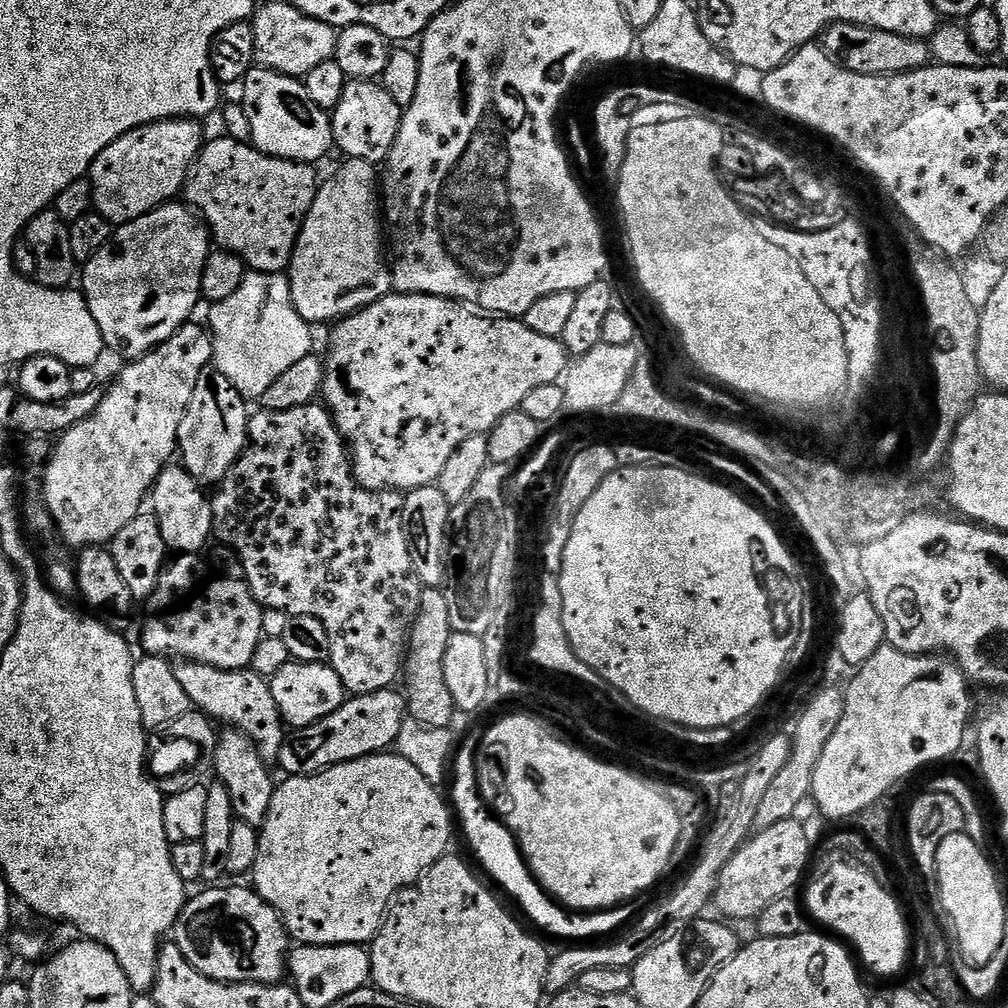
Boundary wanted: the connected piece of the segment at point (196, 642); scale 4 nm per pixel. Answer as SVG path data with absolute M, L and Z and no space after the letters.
M176 554L160 571L158 586L146 602L145 608L148 609L144 612L144 629L140 632L140 640L144 643L143 651L149 656L171 658L176 662L192 660L195 664L205 664L222 670L249 667L254 658L254 650L258 650L261 640L265 639L265 609L252 597L252 591L244 580L225 580L200 559L196 554Z

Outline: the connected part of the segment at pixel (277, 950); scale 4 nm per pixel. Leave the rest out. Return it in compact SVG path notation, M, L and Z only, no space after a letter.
M208 886L205 892L200 892L196 897L189 899L185 903L184 908L180 912L180 916L176 919L176 927L174 929L174 942L178 946L178 950L182 950L182 954L186 958L186 962L190 962L190 966L194 966L194 970L198 970L203 976L209 976L211 980L221 980L224 984L278 984L285 979L286 969L289 967L290 953L290 937L284 928L284 920L275 912L270 905L265 902L261 896L257 894L251 887L245 888L220 888L224 886Z

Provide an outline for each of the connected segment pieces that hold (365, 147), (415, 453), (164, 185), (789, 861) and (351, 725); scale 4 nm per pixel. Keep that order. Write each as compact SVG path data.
M349 80L346 90L342 90L342 98L336 108L331 109L332 138L337 149L341 148L349 160L365 160L377 166L383 165L387 160L390 150L394 146L394 138L398 138L400 117L402 110L390 94L386 94L383 83L375 80Z
M393 291L383 296L378 302L366 306L361 312L356 312L353 316L345 316L332 330L332 337L328 340L328 356L323 357L322 400L331 412L336 428L344 435L344 442L350 449L352 470L356 479L363 488L371 488L374 492L395 490L407 494L414 488L435 485L442 474L442 466L446 466L450 454L454 454L454 450L458 450L458 446L462 446L466 438L483 436L491 432L502 417L519 409L522 398L526 398L530 390L557 383L570 367L570 357L560 339L555 340L546 338L543 334L534 334L534 330L530 330L530 326L526 326L523 319L481 314L467 304L461 304L458 300L447 300L441 296Z
M192 118L156 120L122 134L92 163L92 203L109 224L119 226L142 218L155 208L175 201L183 193L188 177L206 143L206 135Z
M791 819L763 828L745 842L714 881L714 908L716 904L719 915L729 916L724 917L729 921L755 921L770 902L789 895L808 864L808 831L805 825Z
M383 688L374 694L352 696L345 699L344 705L334 710L334 714L314 722L308 728L293 731L284 741L278 767L288 776L314 776L318 772L323 772L325 768L333 768L335 764L357 760L363 756L374 756L378 752L387 752L395 745L405 719L406 700L399 691Z

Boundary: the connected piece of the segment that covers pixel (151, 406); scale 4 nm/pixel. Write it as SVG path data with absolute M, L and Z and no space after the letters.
M196 323L183 324L167 342L145 356L125 363L128 365L121 370L120 377L112 385L107 385L98 410L55 441L42 468L42 503L52 517L58 536L75 550L111 545L118 530L141 515L143 508L140 507L143 504L145 507L158 474L173 463L178 452L178 430L182 418L186 418L190 398L194 398L194 386L198 386L202 370L212 364L212 333L203 323Z

